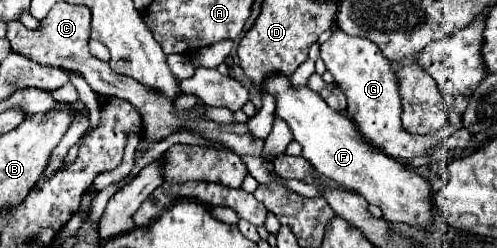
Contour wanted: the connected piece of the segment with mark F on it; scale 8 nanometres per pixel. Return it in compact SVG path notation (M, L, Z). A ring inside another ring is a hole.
M271 74L263 80L259 94L271 94L275 98L275 116L287 122L293 140L303 148L301 156L309 160L317 172L345 188L353 188L369 204L379 206L383 218L389 222L405 222L409 226L425 226L431 222L429 182L423 176L409 172L399 160L365 144L355 124L341 112L329 108L317 92L307 86L293 86L285 74Z

